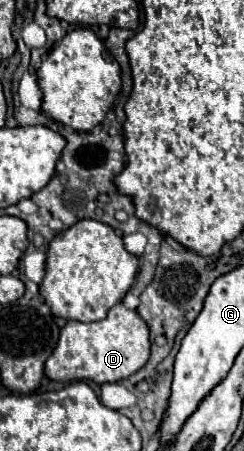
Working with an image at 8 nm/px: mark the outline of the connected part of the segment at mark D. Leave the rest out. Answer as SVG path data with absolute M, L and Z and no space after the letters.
M115 304L99 322L67 322L61 328L57 346L45 362L45 376L57 382L91 380L95 384L119 382L135 374L149 360L149 328L135 310Z

